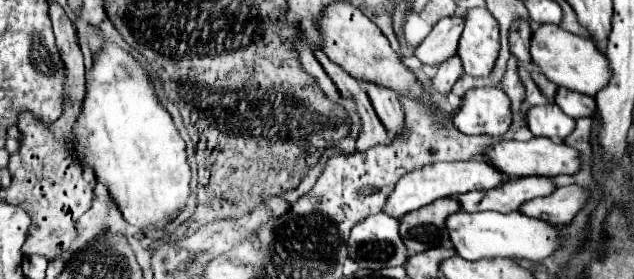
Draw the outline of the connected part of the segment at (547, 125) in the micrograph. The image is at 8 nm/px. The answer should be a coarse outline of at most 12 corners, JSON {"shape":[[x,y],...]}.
{"shape":[[556,103],[526,115],[536,137],[562,141],[576,127]]}

